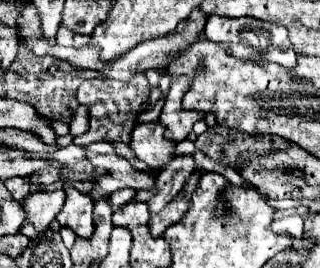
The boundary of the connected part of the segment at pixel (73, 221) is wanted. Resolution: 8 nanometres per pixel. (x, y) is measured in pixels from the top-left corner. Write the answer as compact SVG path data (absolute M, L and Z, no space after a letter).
M65 184L63 188L67 192L67 200L61 212L57 214L59 224L71 228L81 238L91 238L93 228L95 228L93 226L93 200L87 194L73 188L71 184Z

